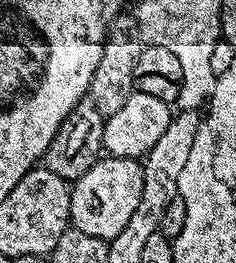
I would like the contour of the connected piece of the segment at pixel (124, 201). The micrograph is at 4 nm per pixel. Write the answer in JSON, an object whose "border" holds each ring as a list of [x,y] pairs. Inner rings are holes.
{"border":[[[130,162],[114,163],[118,164],[96,163],[69,189],[70,228],[99,246],[110,244],[112,238],[124,230],[128,218],[132,218],[132,210],[136,210],[138,174],[135,165]]]}

